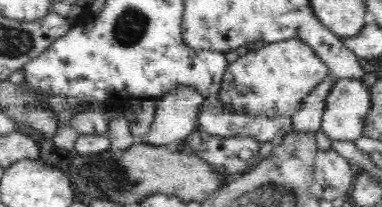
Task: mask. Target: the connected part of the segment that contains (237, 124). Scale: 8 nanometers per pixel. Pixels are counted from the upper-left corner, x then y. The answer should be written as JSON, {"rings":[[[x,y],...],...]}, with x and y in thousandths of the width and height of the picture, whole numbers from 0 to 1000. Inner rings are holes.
{"rings":[[[560,464],[545,469],[524,512],[518,589],[521,623],[545,647],[586,667],[641,657],[688,700],[762,623],[757,560],[704,565],[613,541]]]}

